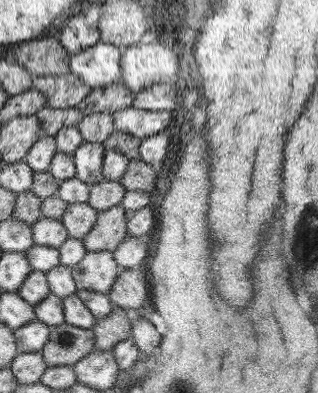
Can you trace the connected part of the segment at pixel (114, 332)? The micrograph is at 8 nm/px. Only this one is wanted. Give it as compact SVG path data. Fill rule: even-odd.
M114 305L110 315L97 319L92 328L96 334L95 348L101 352L111 352L120 341L131 338L132 326L127 311Z

